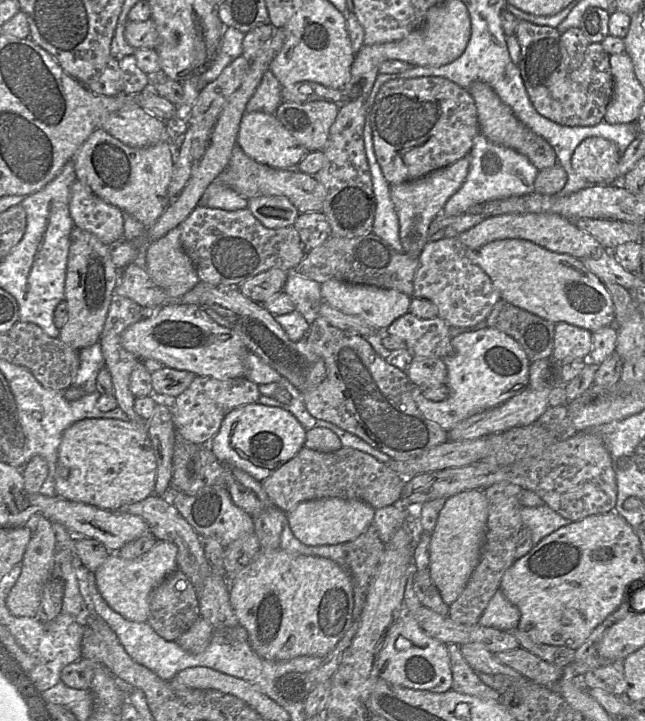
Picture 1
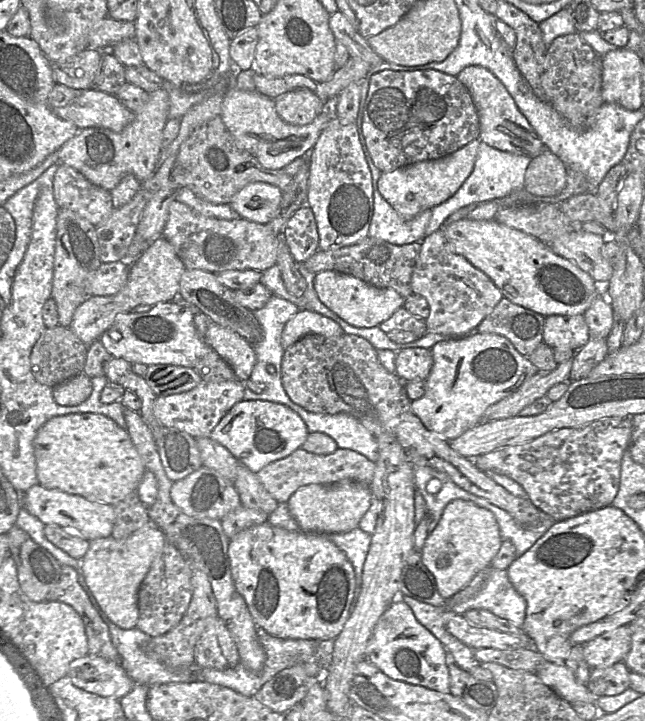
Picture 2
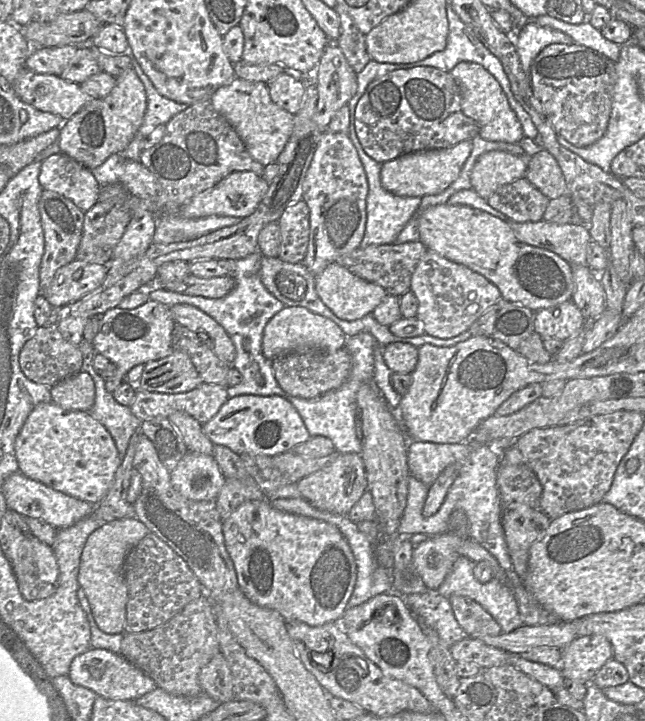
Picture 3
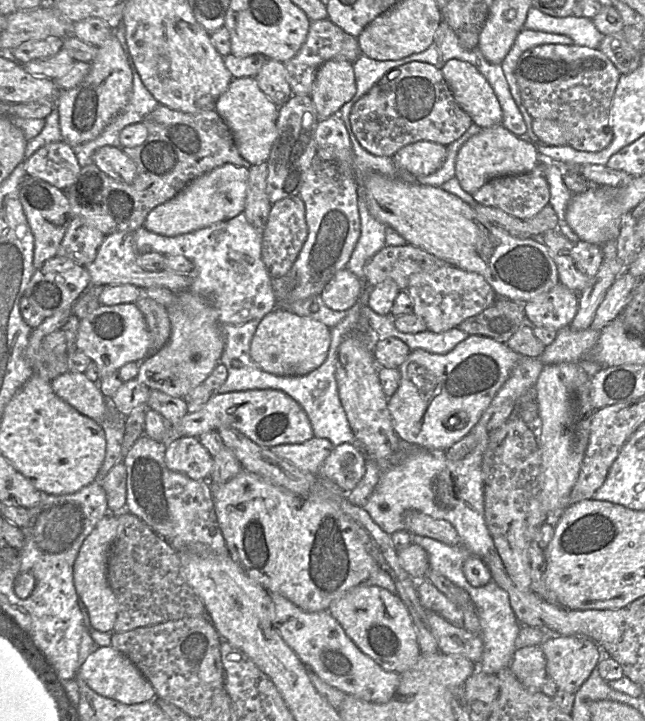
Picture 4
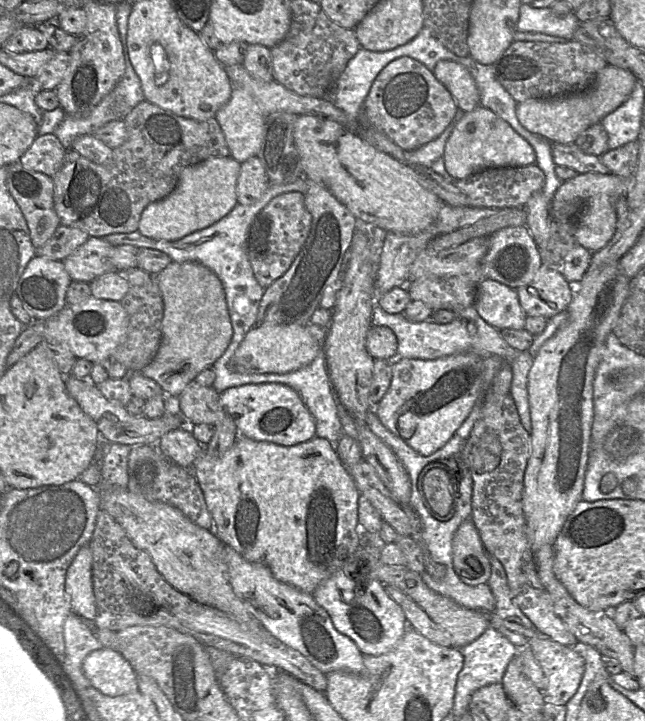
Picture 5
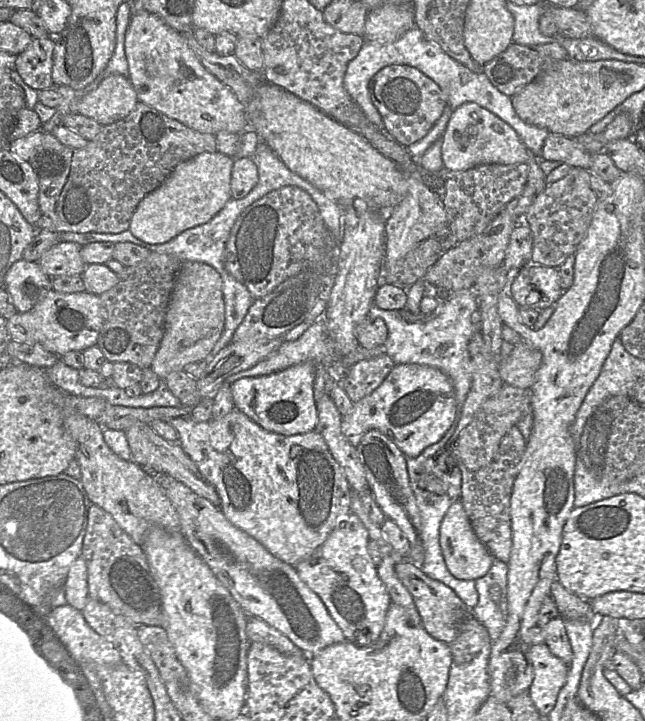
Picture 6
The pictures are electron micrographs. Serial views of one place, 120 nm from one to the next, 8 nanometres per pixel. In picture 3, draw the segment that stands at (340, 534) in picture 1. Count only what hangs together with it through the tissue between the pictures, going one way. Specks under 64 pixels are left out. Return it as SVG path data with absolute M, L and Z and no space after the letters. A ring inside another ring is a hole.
M341 453L332 463L299 480L297 488L301 498L313 507L330 513L347 515L368 488L362 457L356 453Z

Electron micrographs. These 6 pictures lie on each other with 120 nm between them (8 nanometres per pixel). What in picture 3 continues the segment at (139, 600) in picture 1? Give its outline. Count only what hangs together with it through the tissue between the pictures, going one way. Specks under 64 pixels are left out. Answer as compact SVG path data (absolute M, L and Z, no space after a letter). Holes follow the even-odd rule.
M128 517L102 524L85 542L80 557L78 584L85 592L96 624L105 633L125 633L128 589L123 565L129 551L149 532L136 517Z

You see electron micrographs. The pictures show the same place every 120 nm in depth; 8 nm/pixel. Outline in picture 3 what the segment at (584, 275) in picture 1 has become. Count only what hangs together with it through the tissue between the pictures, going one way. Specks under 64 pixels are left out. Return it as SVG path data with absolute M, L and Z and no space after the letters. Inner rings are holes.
M440 204L417 213L419 241L440 256L477 272L499 289L503 299L522 305L532 311L571 301L575 285L571 265L559 255L520 242L508 220L499 219L481 210L464 205Z

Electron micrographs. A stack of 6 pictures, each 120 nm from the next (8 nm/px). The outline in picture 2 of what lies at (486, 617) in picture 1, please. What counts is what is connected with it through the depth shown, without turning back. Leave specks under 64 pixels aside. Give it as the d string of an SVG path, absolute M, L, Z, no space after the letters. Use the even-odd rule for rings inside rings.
M488 570L488 578L481 591L472 599L466 601L475 604L474 609L487 610L494 615L509 620L517 627L522 627L526 617L526 601L511 584L507 570Z

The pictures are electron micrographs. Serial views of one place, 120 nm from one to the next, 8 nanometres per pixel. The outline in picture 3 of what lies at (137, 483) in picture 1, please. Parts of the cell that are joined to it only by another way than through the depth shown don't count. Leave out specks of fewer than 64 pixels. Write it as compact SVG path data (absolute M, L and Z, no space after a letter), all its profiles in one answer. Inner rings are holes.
M53 402L34 407L16 437L14 449L18 472L92 505L102 500L121 464L112 436L90 412L66 410Z

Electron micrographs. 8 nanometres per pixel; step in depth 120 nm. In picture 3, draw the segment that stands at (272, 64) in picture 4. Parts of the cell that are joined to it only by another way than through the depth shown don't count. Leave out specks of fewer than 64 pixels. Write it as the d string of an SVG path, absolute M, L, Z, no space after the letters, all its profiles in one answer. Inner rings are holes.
M285 69L267 83L272 101L293 116L300 109L305 91L305 86L297 77L303 75L298 71Z

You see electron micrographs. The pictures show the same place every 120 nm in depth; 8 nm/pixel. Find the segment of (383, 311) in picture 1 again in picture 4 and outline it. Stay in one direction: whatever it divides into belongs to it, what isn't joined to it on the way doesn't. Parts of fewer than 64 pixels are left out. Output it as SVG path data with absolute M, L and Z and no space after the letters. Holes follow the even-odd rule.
M345 267L334 274L320 296L328 308L347 311L360 302L365 283Z

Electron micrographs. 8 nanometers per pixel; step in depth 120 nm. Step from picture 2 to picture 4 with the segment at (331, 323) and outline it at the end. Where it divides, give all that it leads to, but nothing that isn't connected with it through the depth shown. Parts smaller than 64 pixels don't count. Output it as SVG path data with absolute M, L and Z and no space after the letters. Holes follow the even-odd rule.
M276 308L258 325L250 344L252 360L264 371L279 376L306 375L327 358L331 344L330 328L320 321Z

